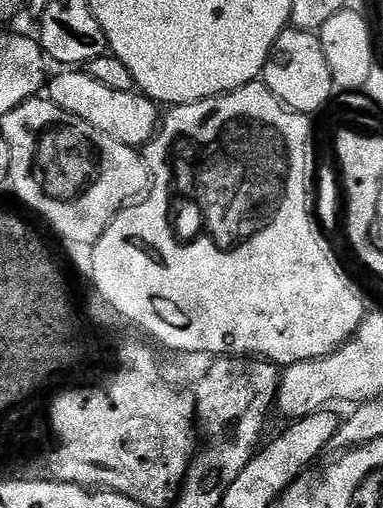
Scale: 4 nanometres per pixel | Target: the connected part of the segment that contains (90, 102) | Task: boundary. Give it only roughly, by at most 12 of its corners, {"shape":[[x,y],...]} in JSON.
{"shape":[[68,68],[49,102],[118,144],[143,148],[162,121],[147,94]]}

